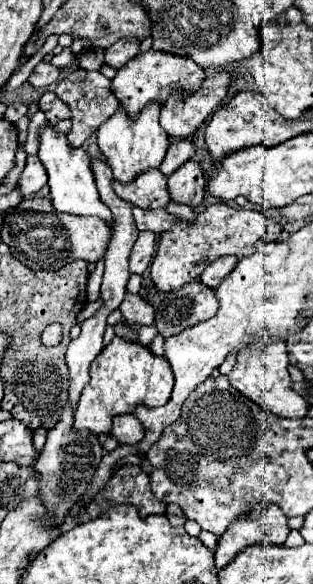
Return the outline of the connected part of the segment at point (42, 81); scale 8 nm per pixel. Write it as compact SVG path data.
M45 60L39 62L29 76L29 84L35 88L47 88L47 86L55 84L57 80L59 80L59 68L55 68L53 64L49 64Z

